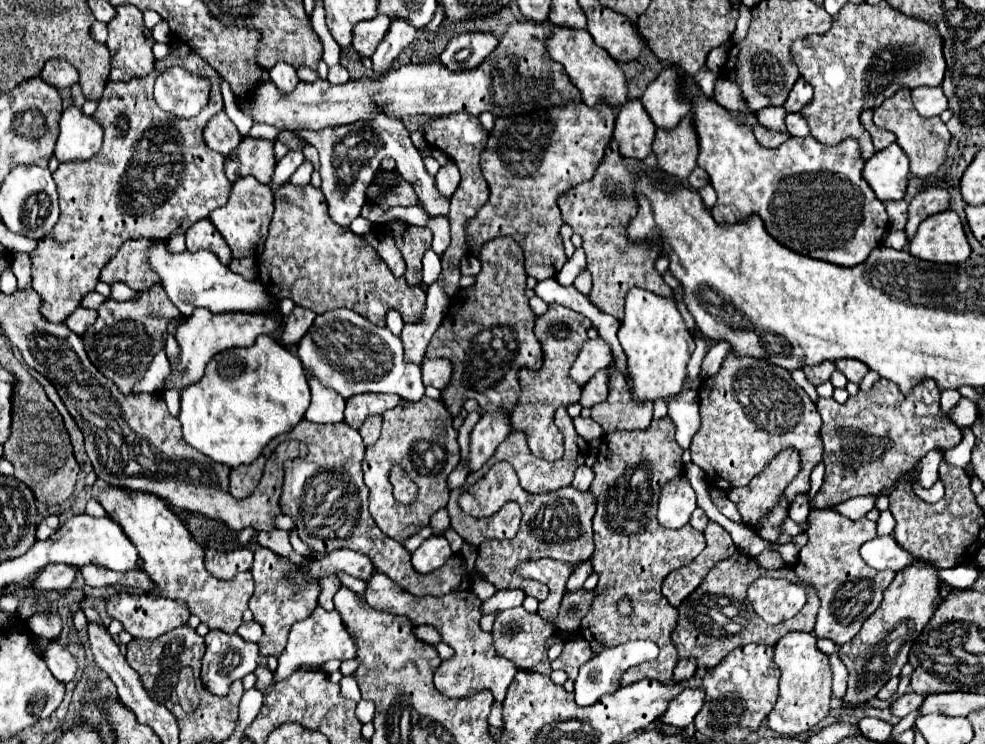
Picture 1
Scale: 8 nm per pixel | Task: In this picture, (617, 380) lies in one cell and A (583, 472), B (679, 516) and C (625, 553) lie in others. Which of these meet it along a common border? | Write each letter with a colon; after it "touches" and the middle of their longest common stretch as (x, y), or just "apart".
A: apart
B: apart
C: touches (630, 429)

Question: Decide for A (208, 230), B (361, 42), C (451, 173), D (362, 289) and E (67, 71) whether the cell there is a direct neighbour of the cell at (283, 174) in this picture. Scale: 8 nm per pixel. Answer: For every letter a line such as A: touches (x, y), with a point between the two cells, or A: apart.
A: apart
B: apart
C: apart
D: touches (280, 186)
E: apart

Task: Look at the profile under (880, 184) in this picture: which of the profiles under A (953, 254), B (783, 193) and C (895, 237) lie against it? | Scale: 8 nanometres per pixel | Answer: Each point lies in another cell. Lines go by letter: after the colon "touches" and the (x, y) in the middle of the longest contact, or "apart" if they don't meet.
A: apart
B: touches (869, 185)
C: apart

